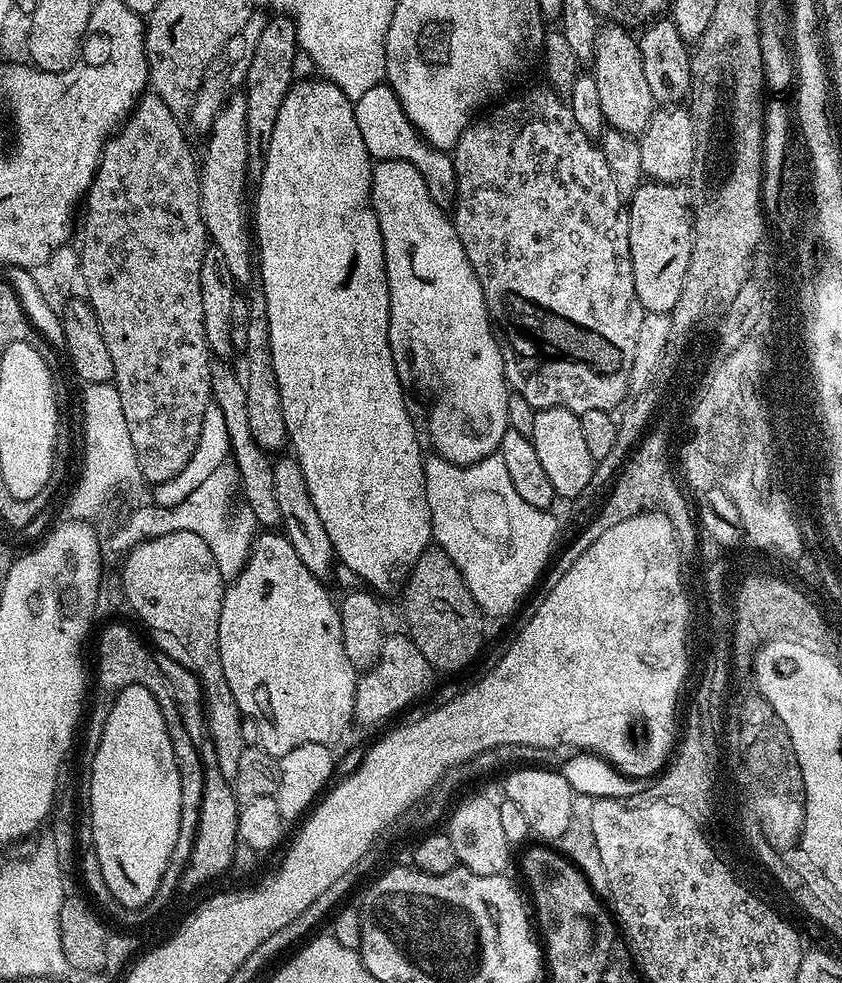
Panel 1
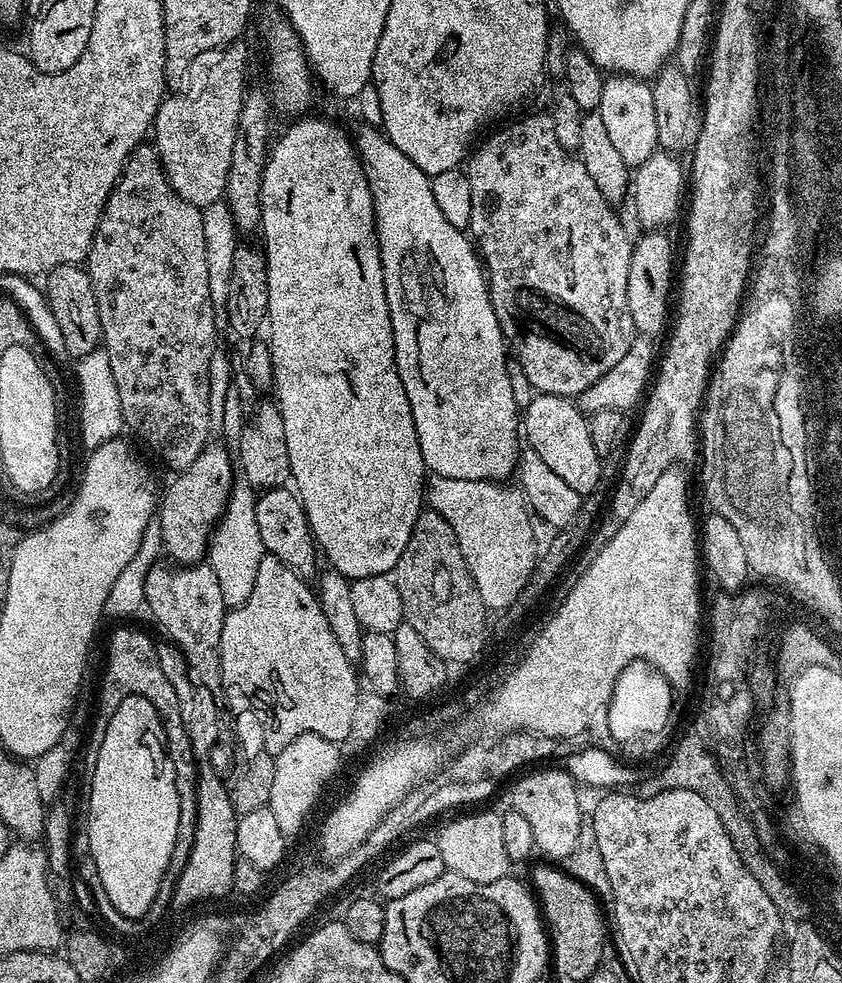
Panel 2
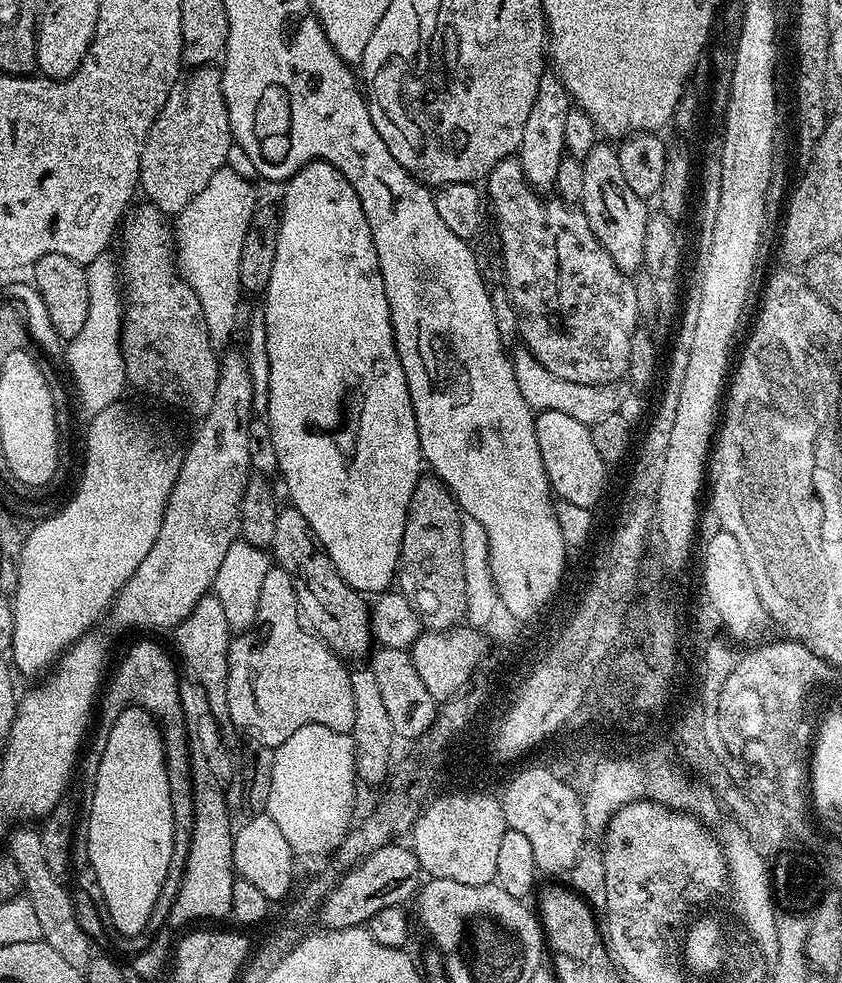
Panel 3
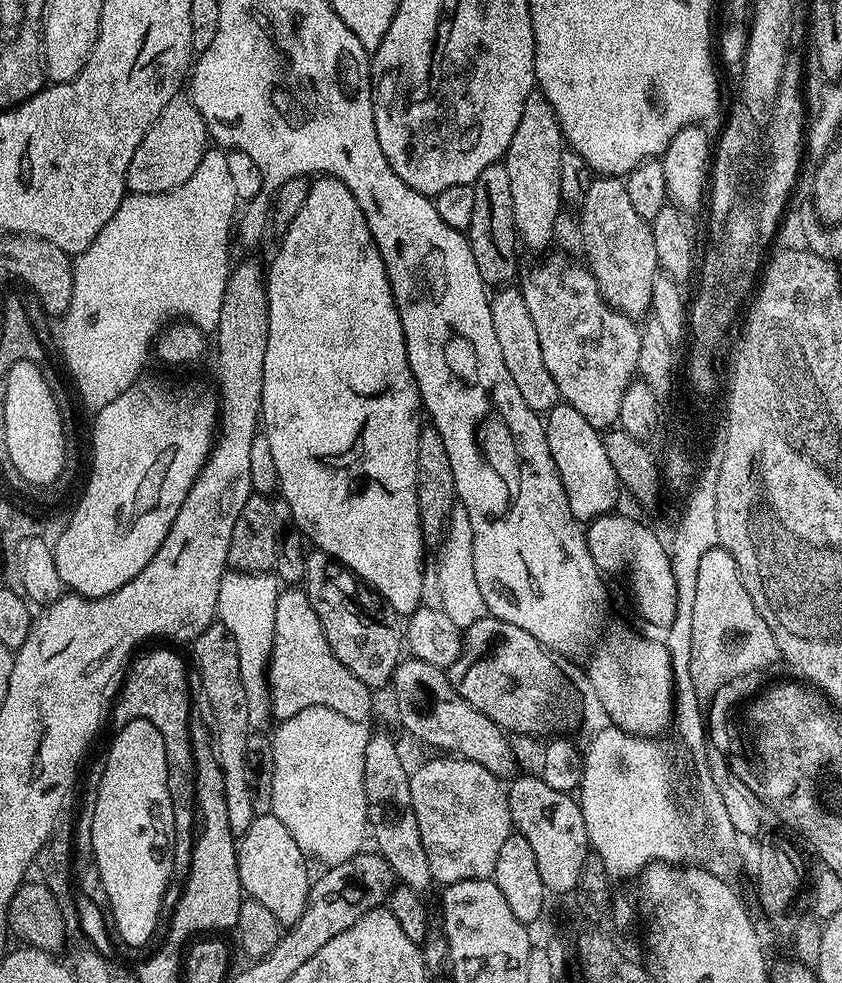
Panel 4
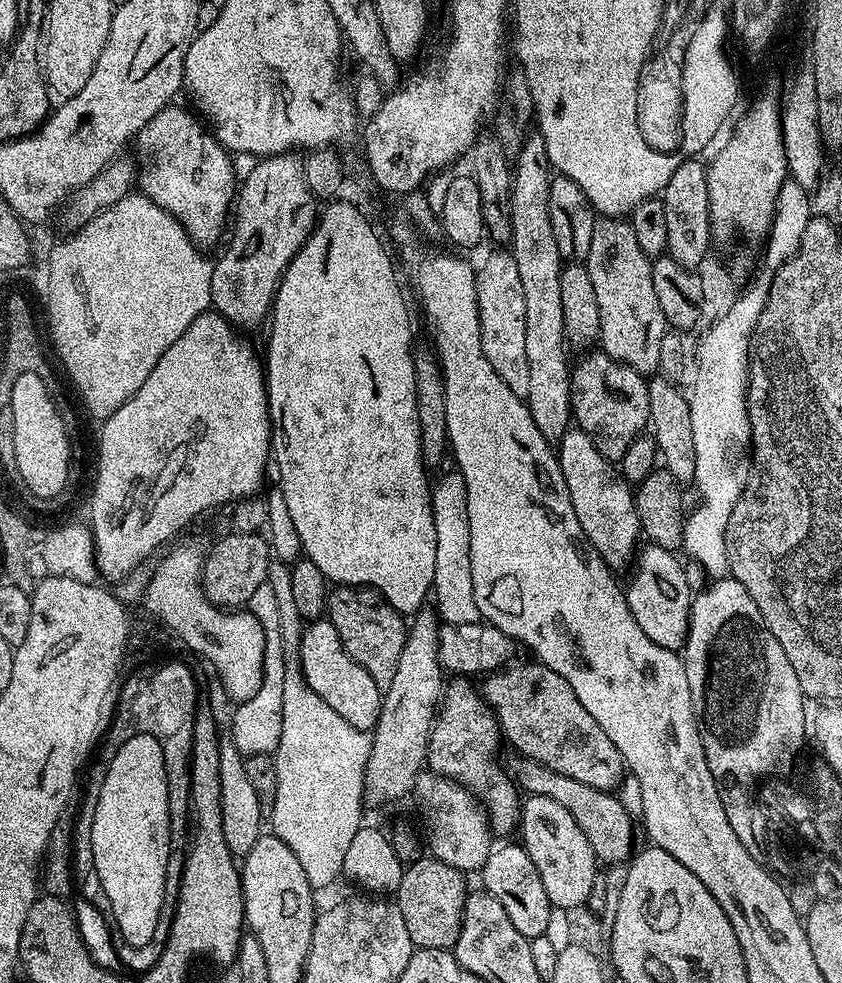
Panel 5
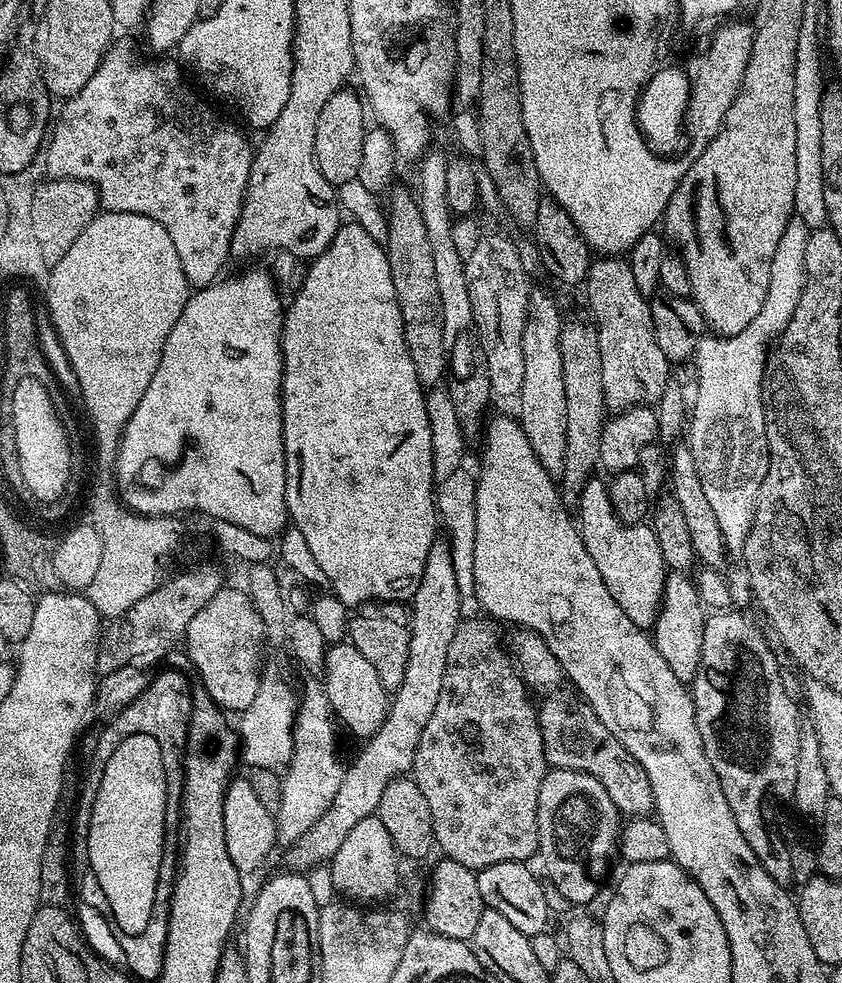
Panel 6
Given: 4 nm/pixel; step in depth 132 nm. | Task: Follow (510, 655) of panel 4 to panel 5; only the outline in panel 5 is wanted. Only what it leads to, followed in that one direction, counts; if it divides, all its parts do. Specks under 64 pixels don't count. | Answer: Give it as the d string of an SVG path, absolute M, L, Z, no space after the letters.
M539 662L532 664L509 663L497 671L490 671L483 677L482 695L486 703L496 713L496 720L500 723L500 730L505 741L508 740L516 747L519 755L542 762L550 766L550 770L558 770L570 778L578 778L578 782L586 782L586 786L594 786L603 792L615 789L626 775L622 754L606 738L606 730L590 718L586 706L578 702L578 694L574 694L574 686L562 678L554 670Z

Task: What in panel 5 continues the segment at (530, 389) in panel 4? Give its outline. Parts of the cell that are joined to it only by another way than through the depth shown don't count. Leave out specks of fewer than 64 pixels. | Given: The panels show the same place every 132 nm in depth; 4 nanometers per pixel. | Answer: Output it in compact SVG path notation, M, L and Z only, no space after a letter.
M511 251L492 252L485 258L484 265L475 269L475 273L482 354L486 354L486 362L498 370L498 378L502 378L514 394L527 397L530 374L526 367L526 301L522 298L518 265Z

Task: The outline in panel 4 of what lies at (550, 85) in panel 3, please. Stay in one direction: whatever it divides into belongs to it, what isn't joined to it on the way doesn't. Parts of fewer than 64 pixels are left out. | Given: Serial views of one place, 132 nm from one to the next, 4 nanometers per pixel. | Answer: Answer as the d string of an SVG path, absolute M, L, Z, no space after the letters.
M534 90L530 98L526 98L518 130L514 130L514 138L510 138L510 146L502 161L507 177L510 178L516 235L519 243L523 247L525 244L532 252L543 253L543 248L553 243L554 220L562 210L558 158L562 158L564 151L566 141L558 118L550 102L546 102L540 91Z

